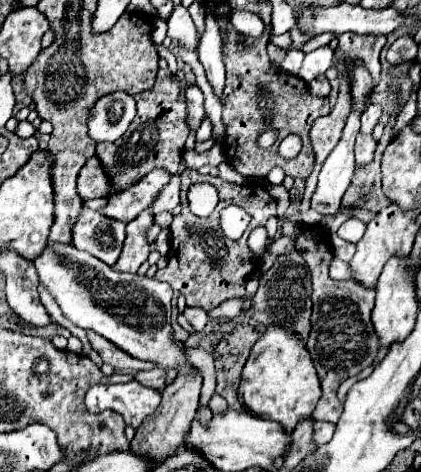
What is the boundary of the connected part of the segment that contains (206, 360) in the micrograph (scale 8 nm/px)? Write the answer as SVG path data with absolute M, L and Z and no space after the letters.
M186 348L186 356L188 356L188 362L202 372L202 380L204 382L202 382L200 406L206 406L216 388L214 358L210 353L200 348Z

